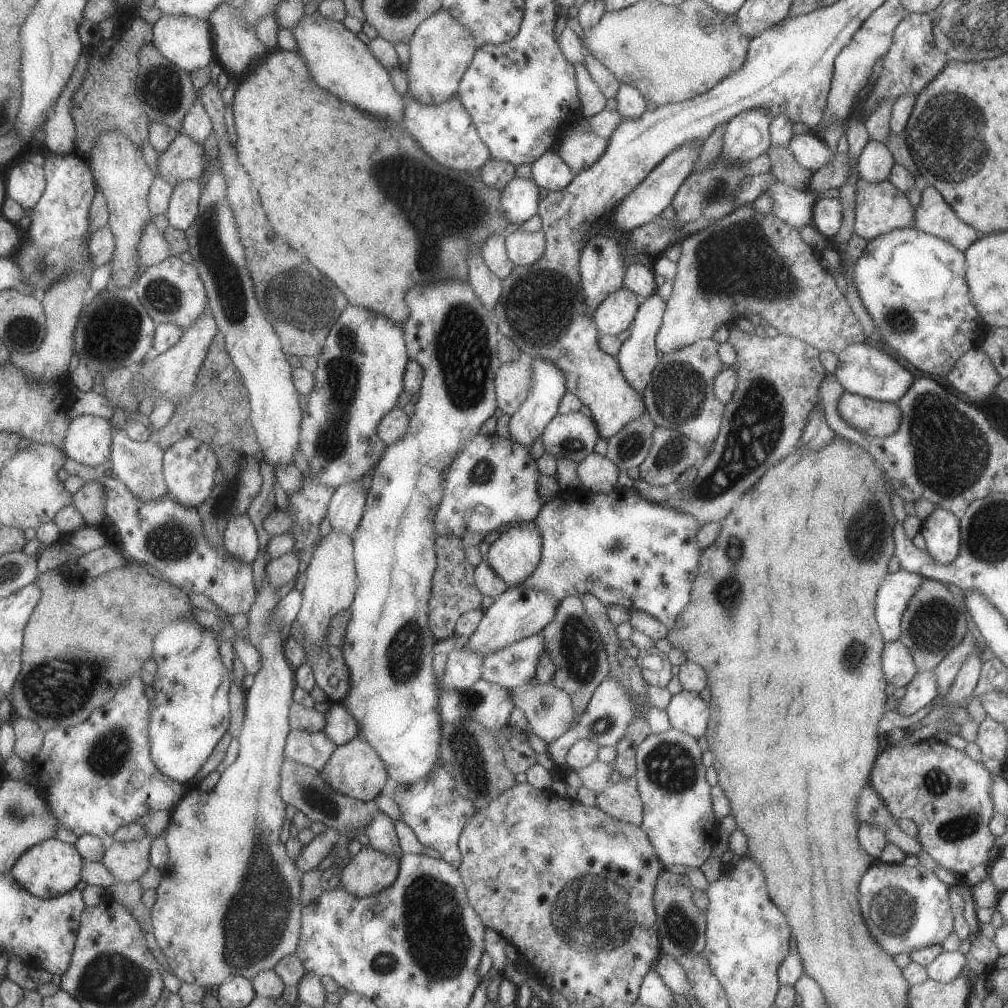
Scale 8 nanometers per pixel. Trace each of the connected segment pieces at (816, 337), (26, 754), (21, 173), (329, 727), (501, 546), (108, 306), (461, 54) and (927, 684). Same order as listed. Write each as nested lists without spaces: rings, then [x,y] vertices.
[[[739,204],[729,214],[714,220],[707,227],[681,238],[672,291],[656,332],[655,348],[659,354],[679,350],[694,342],[711,339],[721,327],[734,326],[738,318],[759,315],[778,334],[795,337],[820,351],[838,355],[846,346],[867,338],[853,316],[844,294],[819,263],[820,252],[807,245],[795,228],[779,220],[775,214],[761,216],[750,204]]]
[[[16,717],[10,722],[14,732],[14,754],[25,763],[32,763],[34,756],[39,752],[44,731],[36,722],[23,717]]]
[[[29,162],[16,164],[5,177],[6,196],[23,208],[32,208],[45,188],[43,168]]]
[[[336,701],[327,706],[327,710],[323,713],[323,718],[324,726],[321,732],[335,746],[345,744],[359,733],[359,728],[357,728],[357,723],[353,720],[351,713],[347,712]]]
[[[534,521],[505,528],[483,557],[507,587],[525,580],[540,559],[541,536]]]
[[[109,283],[105,289],[95,294],[91,301],[86,301],[85,305],[87,312],[93,314],[83,316],[81,312],[78,315],[73,332],[73,352],[77,355],[78,364],[85,366],[92,376],[107,376],[111,370],[126,368],[131,363],[140,363],[148,357],[152,351],[156,324],[139,302],[133,285],[117,288]]]
[[[440,8],[435,14],[426,18],[415,28],[408,42],[409,59],[405,66],[407,76],[406,97],[421,104],[441,104],[445,100],[449,100],[451,96],[456,96],[459,80],[463,76],[469,62],[471,62],[475,49],[480,47],[482,42],[480,38],[471,36],[471,32],[467,32],[467,28],[461,26],[447,10]]]
[[[933,669],[916,672],[905,688],[905,694],[897,701],[896,712],[901,716],[909,716],[917,712],[937,695],[937,682],[935,682]]]

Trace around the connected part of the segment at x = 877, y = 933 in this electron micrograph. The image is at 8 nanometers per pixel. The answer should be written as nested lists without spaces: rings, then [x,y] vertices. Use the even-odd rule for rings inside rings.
[[[874,860],[859,879],[858,903],[865,926],[879,948],[894,957],[918,948],[941,945],[953,930],[949,886],[921,865],[883,864]]]

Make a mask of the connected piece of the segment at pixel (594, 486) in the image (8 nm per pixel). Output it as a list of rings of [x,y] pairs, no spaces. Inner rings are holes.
[[[595,451],[576,463],[575,472],[584,492],[606,493],[616,488],[617,466]]]

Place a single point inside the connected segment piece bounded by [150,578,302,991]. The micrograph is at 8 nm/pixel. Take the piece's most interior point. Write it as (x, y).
(227, 904)

